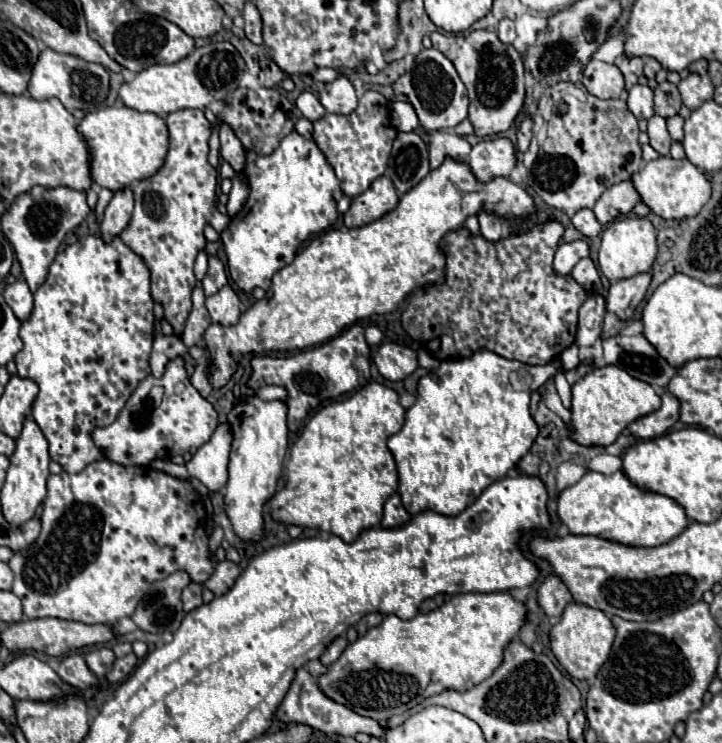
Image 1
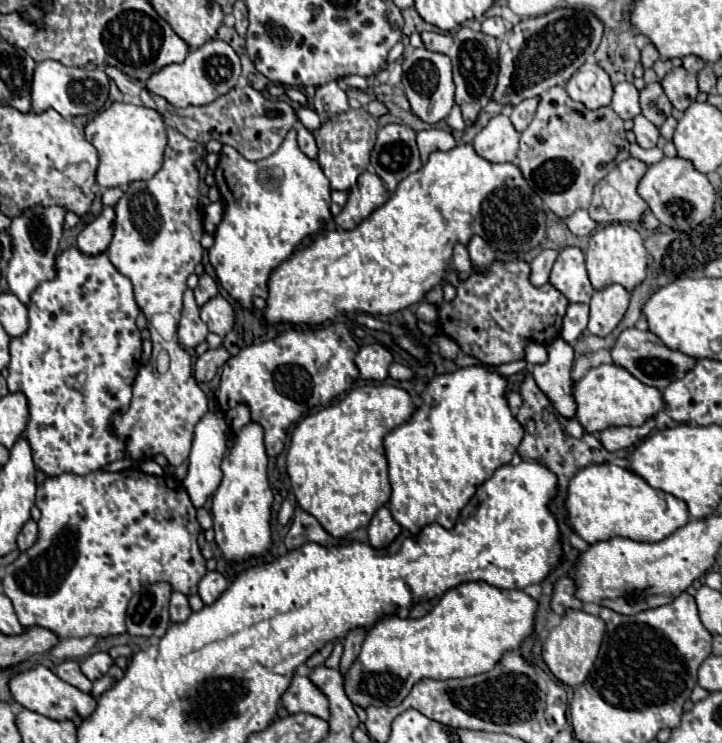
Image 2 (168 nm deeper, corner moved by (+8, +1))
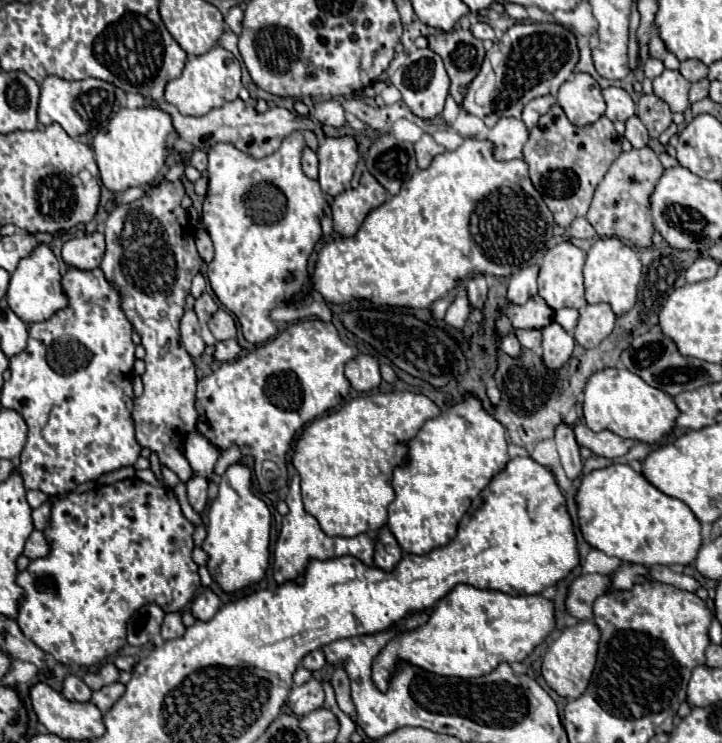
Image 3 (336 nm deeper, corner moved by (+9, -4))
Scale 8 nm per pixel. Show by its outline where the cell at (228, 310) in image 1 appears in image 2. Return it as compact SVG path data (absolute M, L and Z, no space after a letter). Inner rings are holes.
M219 294L201 308L201 320L209 326L211 332L215 332L223 338L233 328L235 312L233 312L231 304Z

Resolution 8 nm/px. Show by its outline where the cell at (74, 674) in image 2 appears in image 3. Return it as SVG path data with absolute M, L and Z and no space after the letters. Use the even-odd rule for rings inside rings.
M68 675L64 679L64 685L62 687L64 687L62 693L64 693L66 699L70 699L70 701L90 701L92 691L90 691L90 687L80 677Z

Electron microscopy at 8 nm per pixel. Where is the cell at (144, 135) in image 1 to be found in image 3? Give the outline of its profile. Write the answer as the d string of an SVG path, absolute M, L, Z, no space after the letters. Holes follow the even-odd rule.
M122 107L108 121L108 125L96 133L92 143L104 187L112 193L118 193L126 191L128 187L146 187L148 183L152 183L158 177L158 173L162 173L166 155L170 153L170 147L174 147L176 137L178 135L172 127L172 119L162 109Z

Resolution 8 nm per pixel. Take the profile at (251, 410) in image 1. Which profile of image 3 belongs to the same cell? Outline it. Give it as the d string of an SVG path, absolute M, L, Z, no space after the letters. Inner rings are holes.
M238 461L220 477L218 497L208 509L208 535L202 549L208 553L212 579L228 593L264 577L270 559L270 509L252 493L252 469Z

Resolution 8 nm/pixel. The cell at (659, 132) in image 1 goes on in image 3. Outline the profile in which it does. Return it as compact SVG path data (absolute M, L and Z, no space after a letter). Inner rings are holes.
M636 115L626 121L626 133L624 133L624 137L626 137L626 139L632 143L632 147L636 147L636 149L646 147L646 145L648 145L648 139L650 139L644 123L642 123Z

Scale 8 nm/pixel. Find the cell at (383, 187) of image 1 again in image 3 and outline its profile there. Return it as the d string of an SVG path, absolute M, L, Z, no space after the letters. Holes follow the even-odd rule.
M368 171L362 173L360 185L356 189L340 193L332 203L334 231L344 237L352 237L362 225L364 217L384 201L386 189Z

